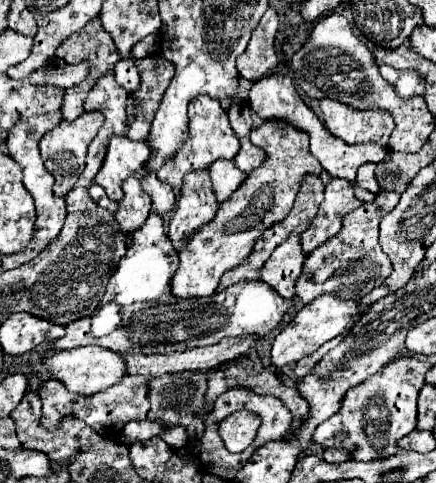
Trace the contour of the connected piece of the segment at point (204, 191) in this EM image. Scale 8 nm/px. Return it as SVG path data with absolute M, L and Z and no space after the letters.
M208 170L190 172L184 180L184 188L178 198L176 212L170 220L168 238L176 250L182 250L184 240L198 228L214 220L218 202L214 198Z

